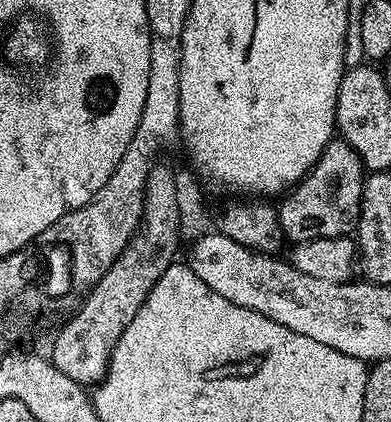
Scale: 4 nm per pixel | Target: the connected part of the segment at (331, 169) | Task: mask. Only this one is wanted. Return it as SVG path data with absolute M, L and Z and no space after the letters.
M333 139L326 151L317 159L311 172L282 198L277 205L277 224L283 228L283 236L288 242L312 241L318 237L346 237L358 226L359 208L363 202L365 170L357 151L342 139Z

